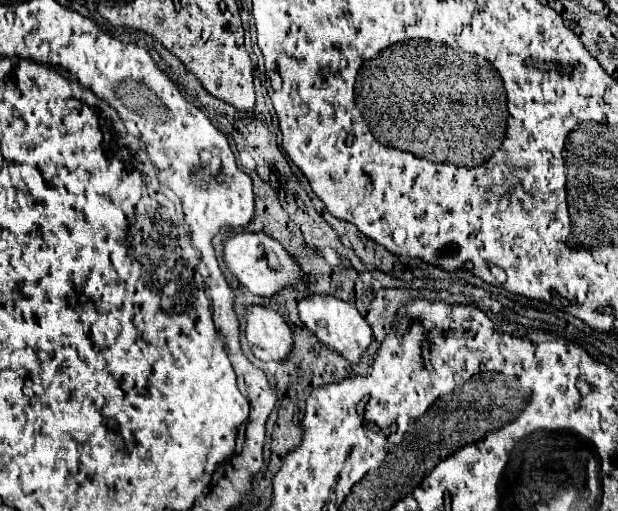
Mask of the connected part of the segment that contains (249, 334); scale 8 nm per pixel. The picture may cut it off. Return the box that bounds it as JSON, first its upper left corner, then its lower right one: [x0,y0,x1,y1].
[246,306,294,362]

